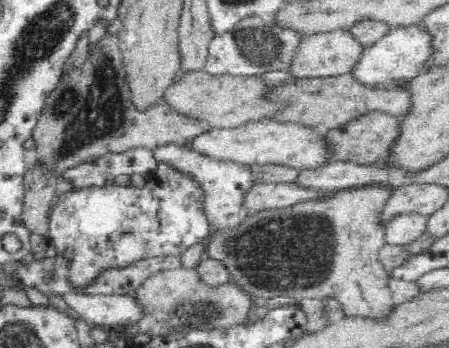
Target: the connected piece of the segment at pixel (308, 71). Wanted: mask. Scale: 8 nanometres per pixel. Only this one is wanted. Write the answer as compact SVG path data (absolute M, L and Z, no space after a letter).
M339 29L330 33L311 34L301 43L296 66L289 72L300 79L306 77L330 78L354 73L360 60L364 58L366 48L367 46L360 42L350 30Z

